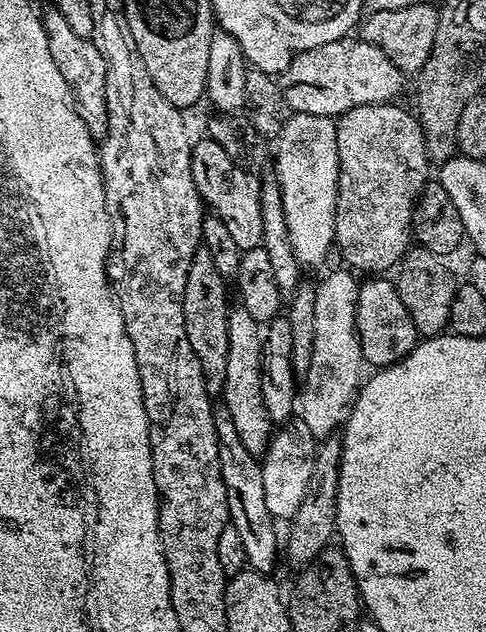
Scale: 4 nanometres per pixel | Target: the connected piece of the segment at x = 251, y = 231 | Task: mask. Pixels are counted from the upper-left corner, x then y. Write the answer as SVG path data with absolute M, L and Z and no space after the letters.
M203 136L191 147L191 175L203 205L210 213L225 224L237 248L242 252L263 245L263 229L261 228L261 198L259 196L260 179L254 178L246 169L246 165L234 162L221 145L211 137Z

